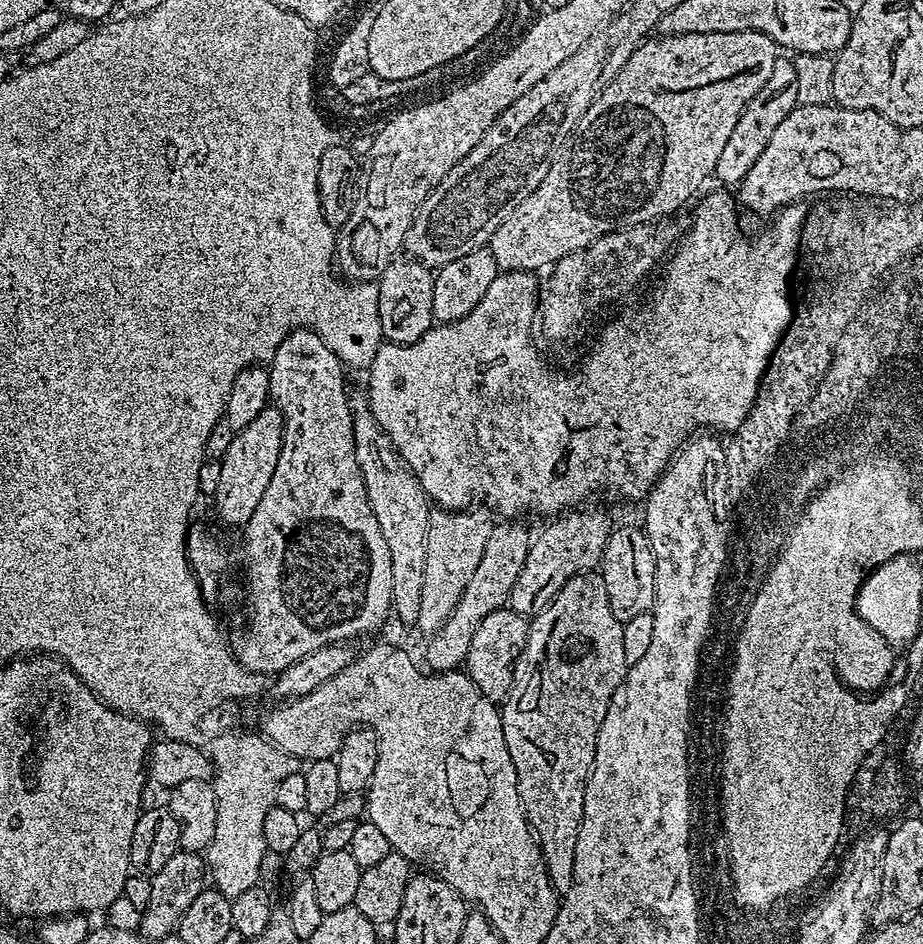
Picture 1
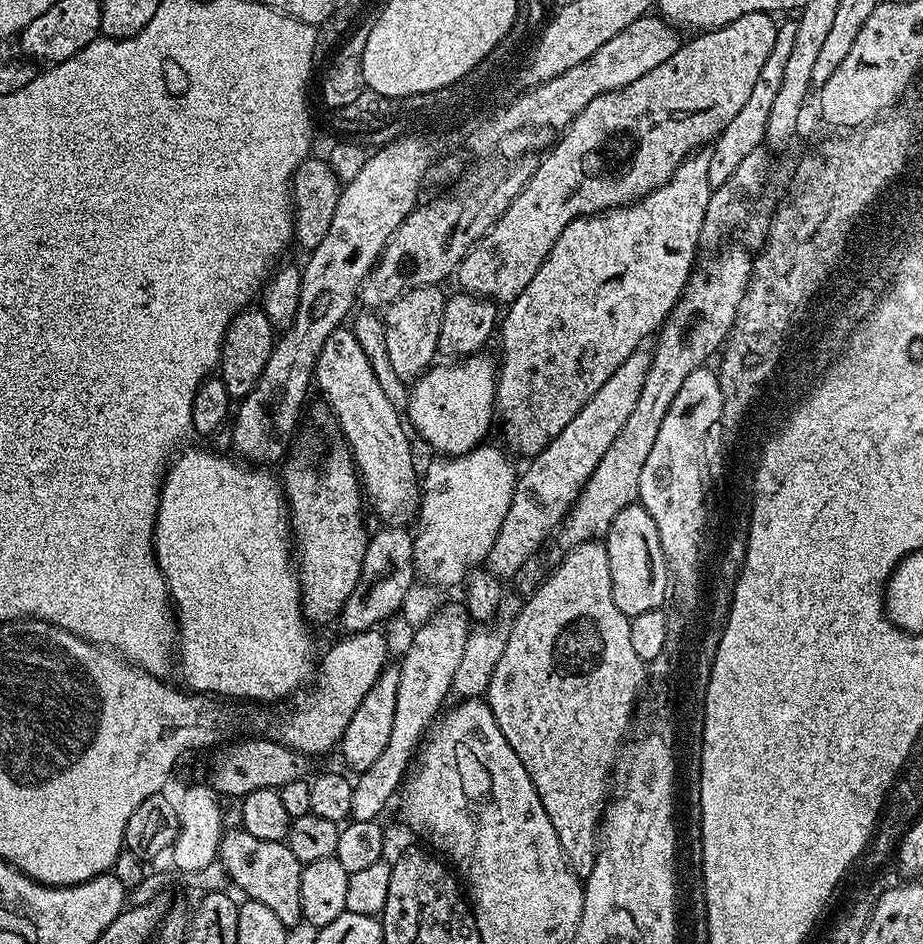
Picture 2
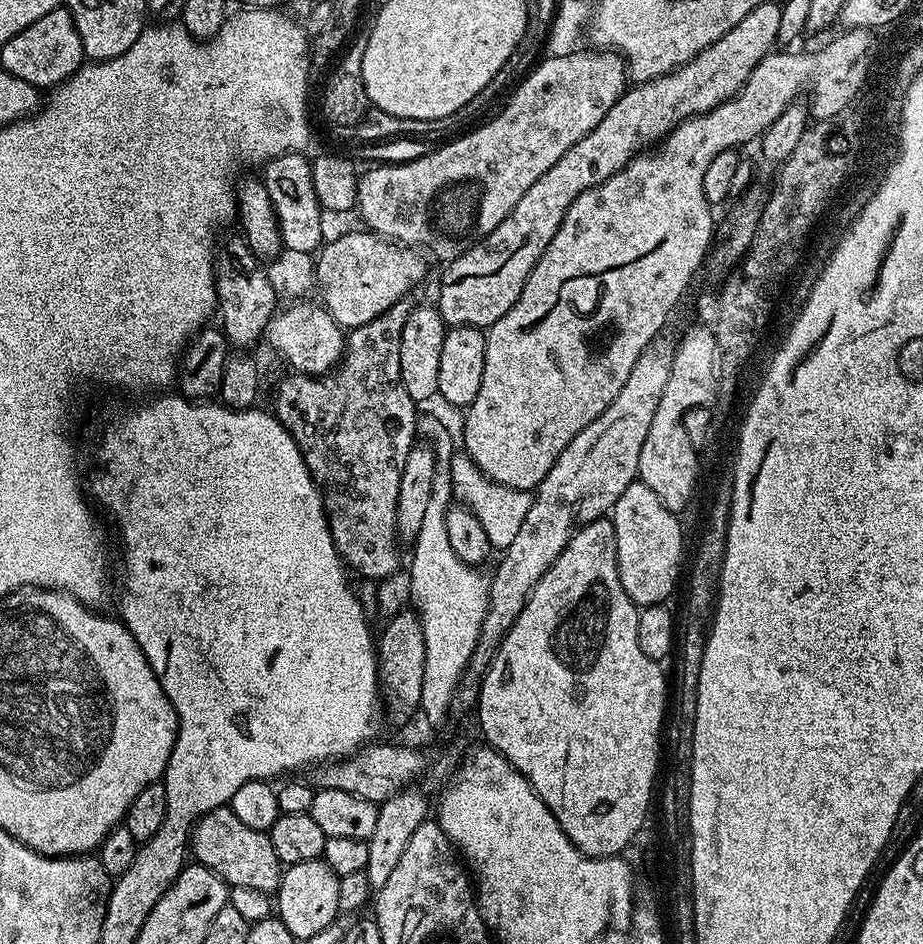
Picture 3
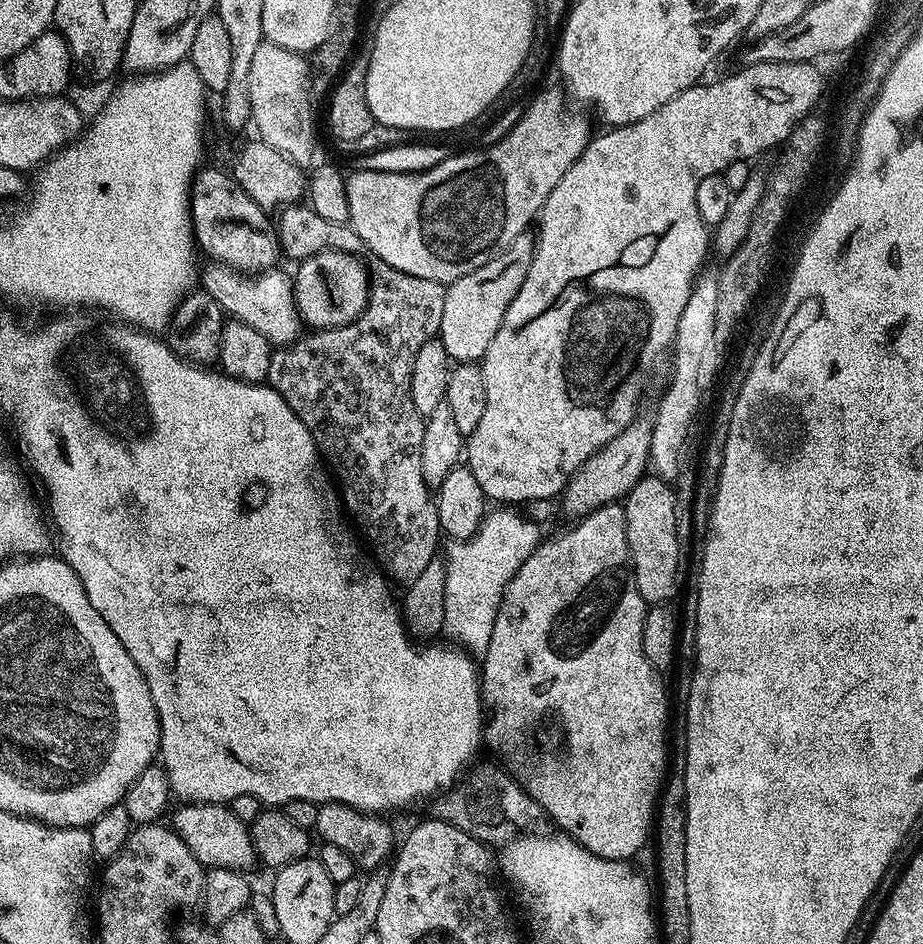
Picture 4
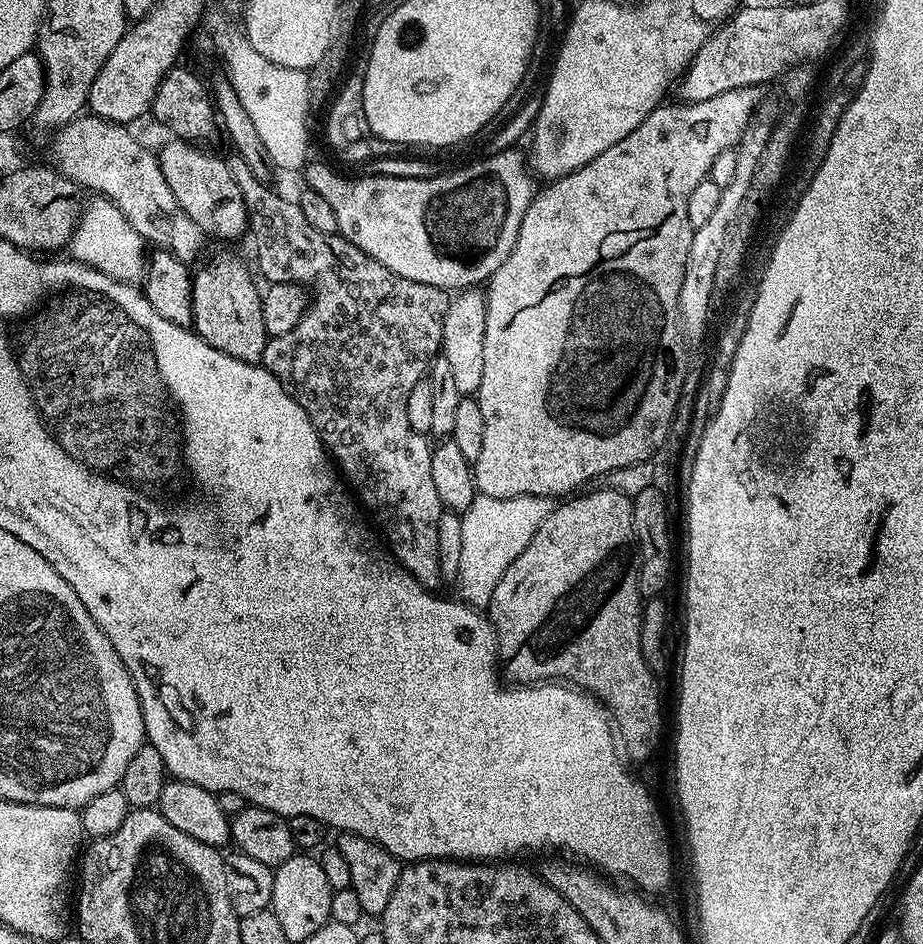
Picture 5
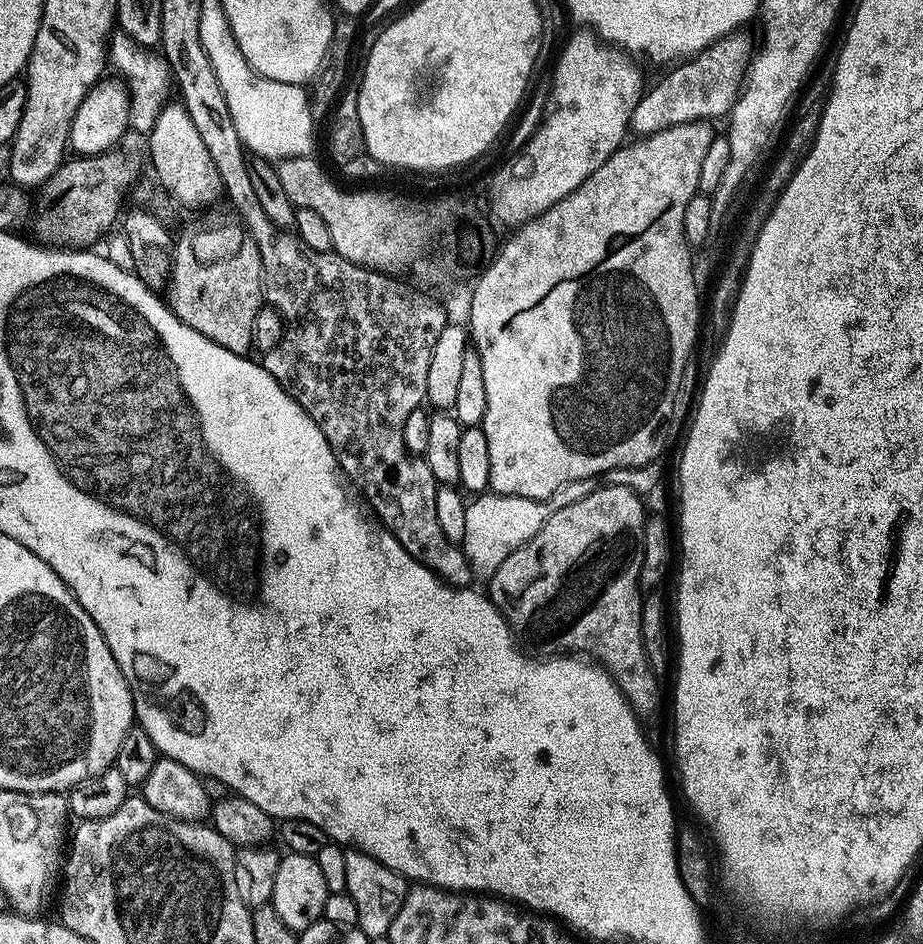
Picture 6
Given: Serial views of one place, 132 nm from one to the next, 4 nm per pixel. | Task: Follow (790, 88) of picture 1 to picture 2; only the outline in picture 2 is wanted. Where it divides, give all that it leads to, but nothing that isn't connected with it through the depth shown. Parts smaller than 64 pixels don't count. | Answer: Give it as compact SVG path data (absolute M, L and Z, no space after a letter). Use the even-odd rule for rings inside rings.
M788 18L785 24L781 23L776 29L774 38L774 50L770 50L770 58L766 58L766 63L762 65L762 71L758 74L758 82L754 82L754 90L750 90L750 98L746 98L742 110L734 114L730 126L722 130L722 134L717 136L710 148L710 186L714 189L722 186L734 170L738 170L738 165L743 162L749 154L754 154L754 150L765 143L766 122L770 119L770 110L773 108L774 98L778 95L778 90L782 87L782 78L786 71L786 62L790 59L790 53L794 46L794 34L798 34L796 20Z

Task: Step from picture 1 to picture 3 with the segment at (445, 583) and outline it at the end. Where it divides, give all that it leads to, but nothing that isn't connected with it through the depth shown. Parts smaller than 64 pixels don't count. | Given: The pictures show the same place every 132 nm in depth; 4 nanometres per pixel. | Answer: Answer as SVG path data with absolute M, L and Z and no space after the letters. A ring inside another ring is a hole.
M467 454L453 455L448 473L452 479L450 488L455 499L470 510L474 510L478 522L482 522L483 528L486 529L486 538L490 538L493 549L508 548L510 542L514 542L518 529L522 527L522 521L526 518L526 510L530 510L533 493L502 486L498 482L489 480L482 474L482 470L478 470L478 466Z

